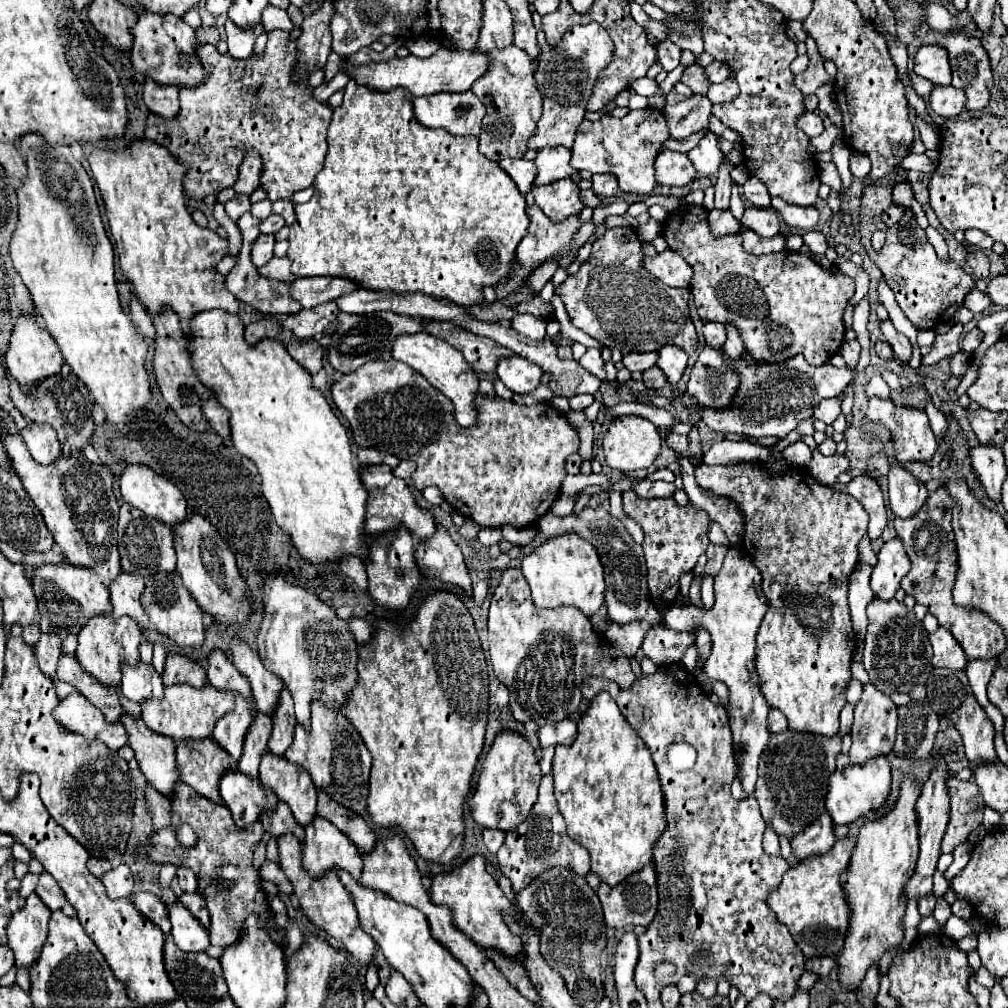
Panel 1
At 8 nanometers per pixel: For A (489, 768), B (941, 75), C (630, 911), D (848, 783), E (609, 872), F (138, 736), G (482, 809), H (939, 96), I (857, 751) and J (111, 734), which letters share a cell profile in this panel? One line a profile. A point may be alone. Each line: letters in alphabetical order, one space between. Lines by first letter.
A G
B
C
D
E
F
H
I
J

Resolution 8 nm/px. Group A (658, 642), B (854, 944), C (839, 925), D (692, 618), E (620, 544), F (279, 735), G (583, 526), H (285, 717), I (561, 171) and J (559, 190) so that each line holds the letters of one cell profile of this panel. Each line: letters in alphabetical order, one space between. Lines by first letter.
A
B
C
D
E G
F H
I
J

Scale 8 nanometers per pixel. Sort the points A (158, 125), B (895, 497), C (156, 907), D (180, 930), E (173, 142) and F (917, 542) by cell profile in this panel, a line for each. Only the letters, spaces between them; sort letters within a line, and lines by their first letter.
A E
B
C
D
F

